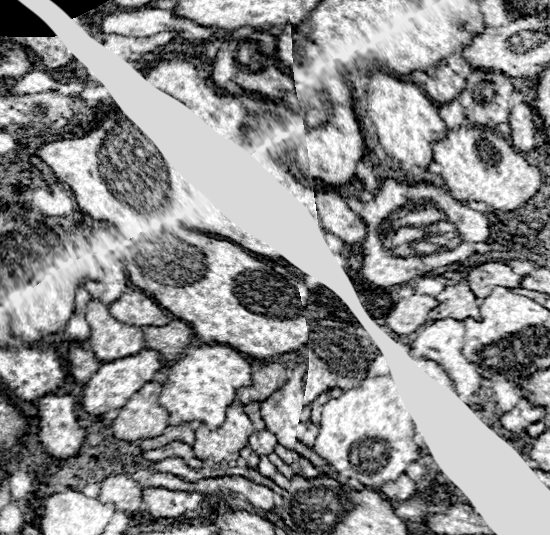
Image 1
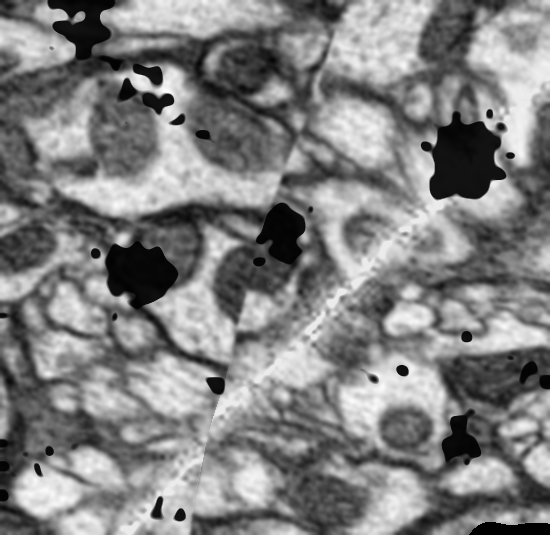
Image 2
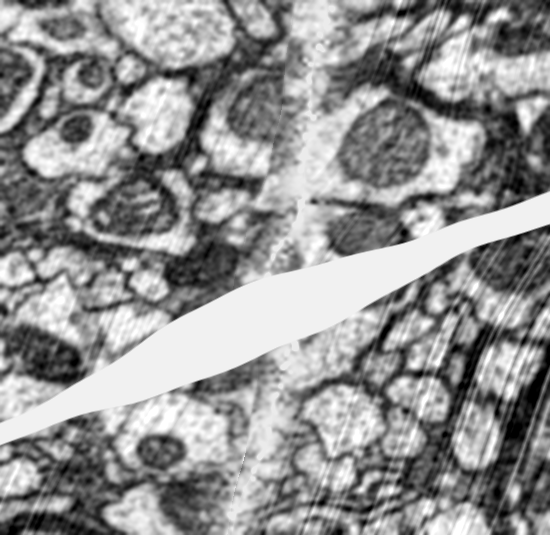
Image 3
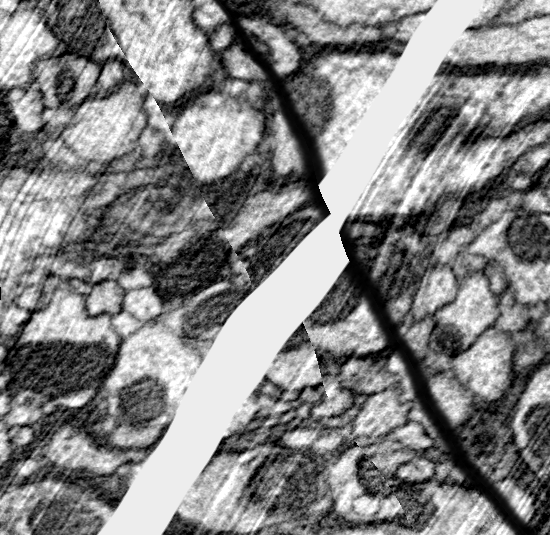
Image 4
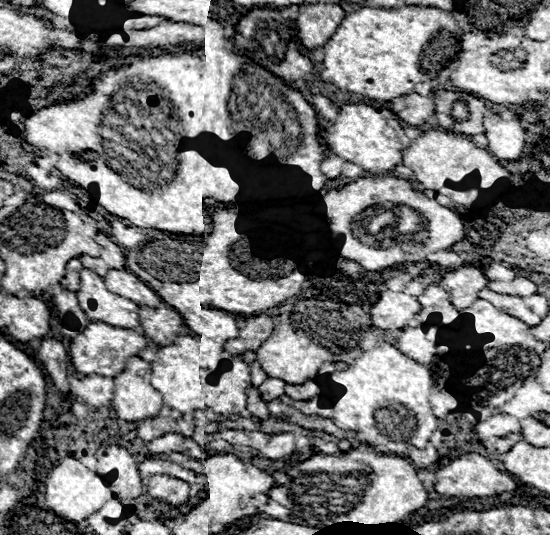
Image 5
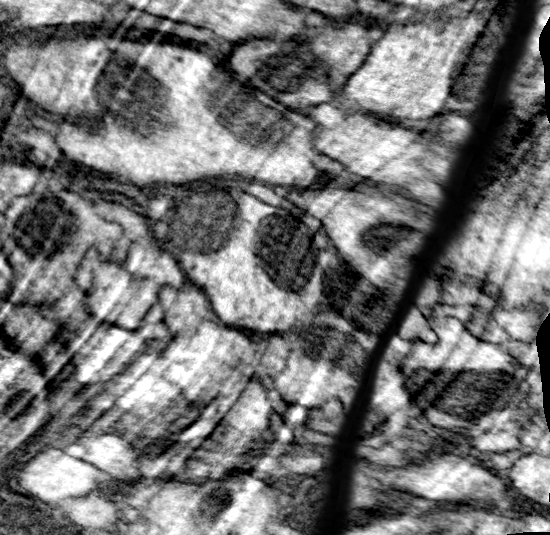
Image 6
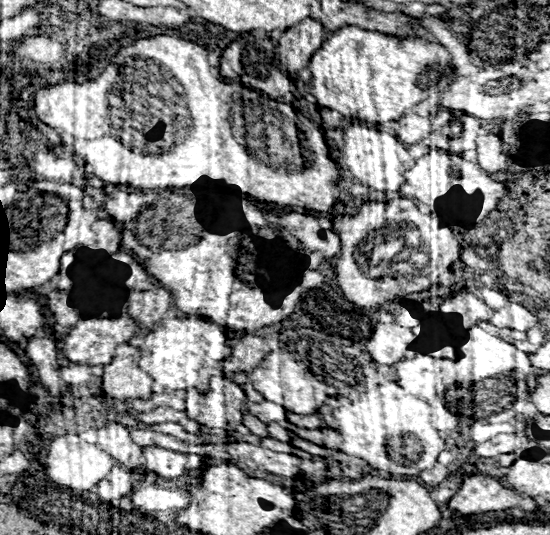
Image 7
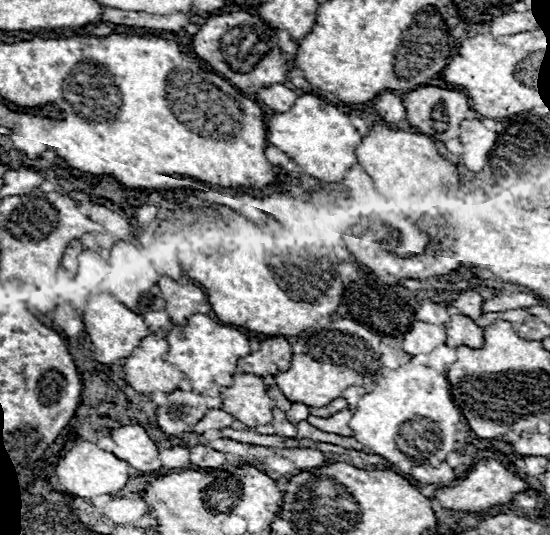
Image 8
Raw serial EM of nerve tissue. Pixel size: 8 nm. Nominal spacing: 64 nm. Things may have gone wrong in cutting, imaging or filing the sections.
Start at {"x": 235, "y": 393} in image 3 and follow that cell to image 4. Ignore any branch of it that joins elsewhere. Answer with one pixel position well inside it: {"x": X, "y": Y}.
{"x": 304, "y": 366}

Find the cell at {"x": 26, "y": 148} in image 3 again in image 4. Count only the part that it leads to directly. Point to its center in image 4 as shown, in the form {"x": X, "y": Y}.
{"x": 106, "y": 128}

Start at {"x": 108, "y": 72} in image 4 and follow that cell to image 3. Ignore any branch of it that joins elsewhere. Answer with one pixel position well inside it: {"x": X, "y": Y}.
{"x": 127, "y": 70}

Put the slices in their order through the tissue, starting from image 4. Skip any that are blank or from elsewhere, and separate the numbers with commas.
4, 8, 6, 2, 5, 7, 1, 3

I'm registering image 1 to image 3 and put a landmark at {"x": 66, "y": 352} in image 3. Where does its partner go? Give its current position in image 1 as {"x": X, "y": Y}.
{"x": 500, "y": 348}

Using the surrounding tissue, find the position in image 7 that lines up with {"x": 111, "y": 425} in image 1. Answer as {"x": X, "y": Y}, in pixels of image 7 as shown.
{"x": 102, "y": 382}

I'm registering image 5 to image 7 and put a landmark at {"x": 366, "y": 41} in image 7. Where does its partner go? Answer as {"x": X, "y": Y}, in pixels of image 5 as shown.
{"x": 380, "y": 24}

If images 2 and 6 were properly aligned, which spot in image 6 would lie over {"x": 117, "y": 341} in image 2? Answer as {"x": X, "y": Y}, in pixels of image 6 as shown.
{"x": 169, "y": 327}

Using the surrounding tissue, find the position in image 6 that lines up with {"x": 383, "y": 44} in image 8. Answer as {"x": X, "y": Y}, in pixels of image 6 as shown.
{"x": 437, "y": 68}

